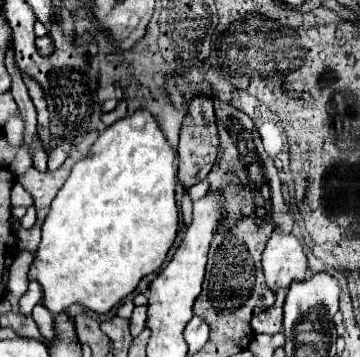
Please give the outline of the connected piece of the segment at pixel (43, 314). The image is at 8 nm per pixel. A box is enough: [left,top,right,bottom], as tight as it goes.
[33,304,55,341]

